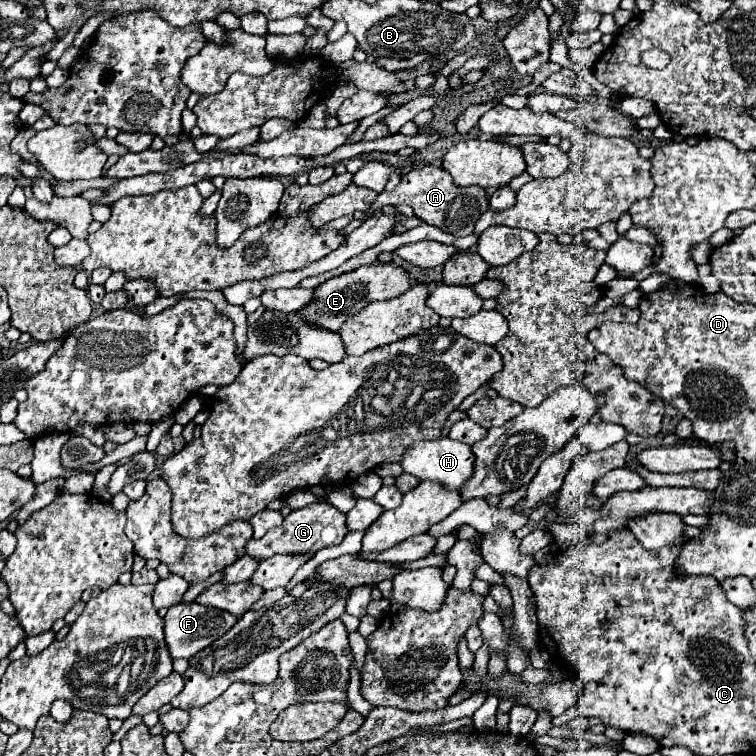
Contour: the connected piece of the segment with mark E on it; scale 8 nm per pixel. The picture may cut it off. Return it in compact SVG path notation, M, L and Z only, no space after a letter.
M375 260L369 266L359 266L351 272L333 276L329 280L325 280L323 284L319 284L315 288L315 300L311 300L311 304L307 304L307 308L301 308L299 312L295 312L297 316L301 316L303 320L307 320L307 324L315 324L323 330L331 330L331 332L339 332L339 328L357 312L361 312L367 304L371 302L383 302L395 296L401 296L403 292L407 292L413 286L413 280L409 276L409 272L405 272L401 266L397 266L395 262L381 262Z

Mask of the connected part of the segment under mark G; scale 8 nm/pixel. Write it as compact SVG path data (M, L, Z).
M327 500L309 504L305 508L293 510L289 516L285 516L283 524L279 528L269 530L263 538L251 538L247 542L245 554L255 556L257 560L267 560L273 554L315 554L321 548L337 546L343 542L343 538L349 534L345 514L339 512L335 506L331 506Z

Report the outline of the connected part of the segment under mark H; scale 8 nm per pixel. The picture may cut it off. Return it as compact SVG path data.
M445 436L439 440L427 440L427 442L413 444L407 450L401 464L407 474L417 476L419 480L431 480L431 482L437 482L445 488L459 492L459 488L463 488L463 484L471 478L471 472L475 466L475 454L471 452L469 444L463 444L459 440L451 440L449 436Z

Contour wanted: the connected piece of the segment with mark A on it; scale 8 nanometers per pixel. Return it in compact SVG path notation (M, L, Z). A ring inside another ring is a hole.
M421 166L421 168L413 168L411 172L407 172L401 178L401 184L393 190L393 192L381 192L375 200L375 204L367 210L367 216L373 214L373 210L381 208L383 204L409 204L413 208L413 212L427 224L433 224L437 228L441 228L443 232L449 232L453 236L467 236L473 232L475 220L487 210L489 202L487 202L487 194L483 188L479 186L467 186L467 188L459 188L453 184L451 176L447 170L439 168L439 166Z

